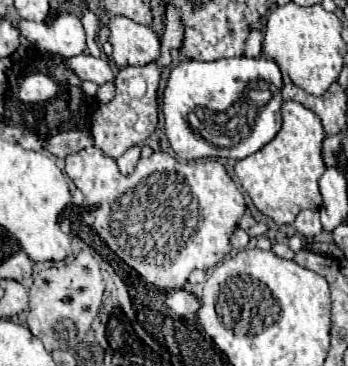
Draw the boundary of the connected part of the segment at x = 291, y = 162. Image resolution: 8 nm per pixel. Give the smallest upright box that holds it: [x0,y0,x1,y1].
[234,101,326,225]

